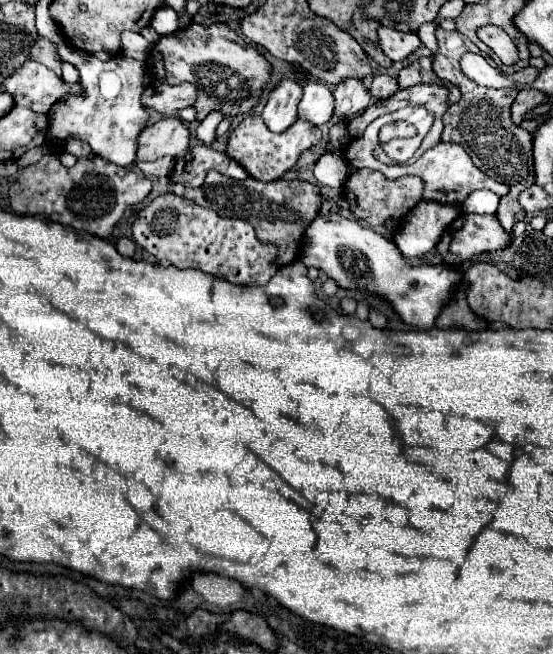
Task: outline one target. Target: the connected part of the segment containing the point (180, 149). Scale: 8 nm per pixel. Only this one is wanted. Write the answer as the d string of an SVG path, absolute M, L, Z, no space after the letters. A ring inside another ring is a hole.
M161 118L153 126L147 126L137 138L137 158L135 162L155 162L163 156L181 156L187 152L189 130L179 118Z

